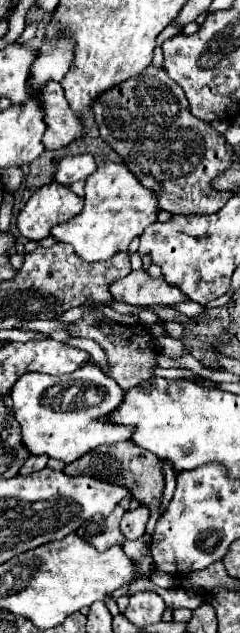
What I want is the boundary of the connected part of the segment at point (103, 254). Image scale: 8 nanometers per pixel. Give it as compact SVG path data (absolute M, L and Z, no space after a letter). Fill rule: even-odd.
M106 162L102 168L98 168L94 174L88 176L84 202L86 202L84 210L78 216L70 218L68 222L56 224L50 230L50 236L56 242L72 244L78 256L84 258L86 262L98 262L112 258L114 252L126 252L124 244L130 244L132 238L140 236L146 226L156 222L158 214L156 194L140 186L140 180L124 164L116 162ZM116 234L120 234L122 240L116 238Z

